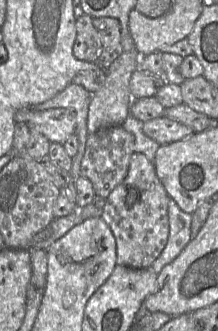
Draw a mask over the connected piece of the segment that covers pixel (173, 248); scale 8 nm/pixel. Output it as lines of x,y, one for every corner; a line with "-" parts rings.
171,199
168,202
168,218
169,218
169,237
167,244
158,258
153,262
151,268
158,274
162,268
171,263
185,248
191,240
191,221
192,215
186,213

